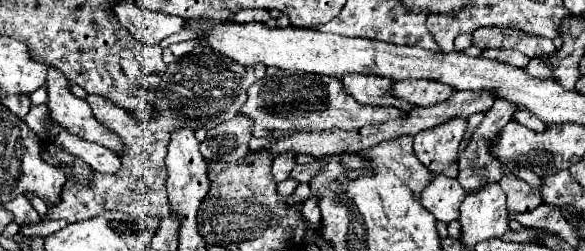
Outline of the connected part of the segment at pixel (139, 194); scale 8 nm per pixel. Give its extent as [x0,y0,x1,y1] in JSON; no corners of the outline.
[43,94,171,222]

